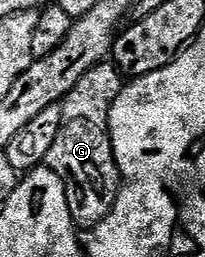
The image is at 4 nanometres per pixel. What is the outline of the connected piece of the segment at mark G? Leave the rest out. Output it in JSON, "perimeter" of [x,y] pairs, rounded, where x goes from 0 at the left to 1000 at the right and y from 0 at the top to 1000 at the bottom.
{"perimeter":[[[537,237],[463,257],[312,374],[307,479],[278,514],[259,576],[239,576],[224,642],[278,669],[317,716],[337,825],[371,883],[459,887],[502,868],[580,755],[590,696],[580,642],[561,634],[561,580],[541,556],[541,424],[600,354],[605,292]]]}

